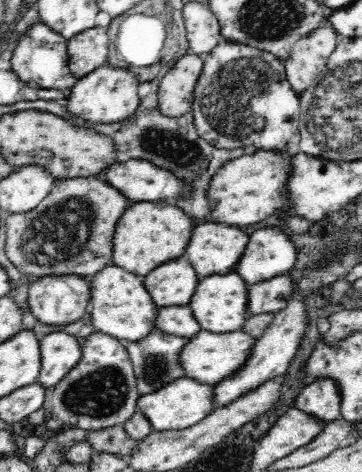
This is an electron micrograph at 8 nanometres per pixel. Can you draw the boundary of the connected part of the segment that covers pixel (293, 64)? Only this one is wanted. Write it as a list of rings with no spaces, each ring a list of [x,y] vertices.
[[[325,23],[294,44],[290,56],[284,60],[286,76],[294,90],[301,93],[314,86],[317,77],[324,72],[339,37],[336,27]]]

